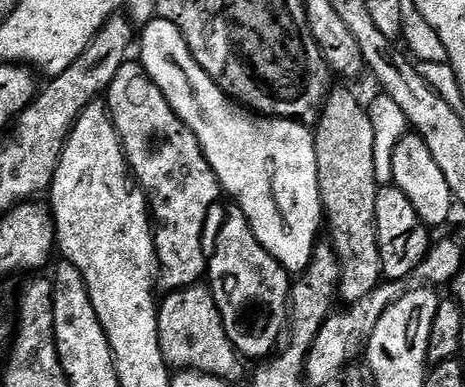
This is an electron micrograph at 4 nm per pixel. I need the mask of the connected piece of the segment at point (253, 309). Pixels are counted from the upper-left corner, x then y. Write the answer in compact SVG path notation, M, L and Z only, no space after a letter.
M232 205L230 209L231 211L224 216L223 223L219 226L215 247L212 250L210 247L205 282L211 287L213 300L217 300L217 308L221 312L221 320L225 324L225 336L229 336L233 348L244 359L266 360L276 353L285 334L287 304L291 301L293 278L272 254L265 252L265 248L259 243L257 236L253 236L253 228L249 224L245 212L241 212L241 208L236 205Z

